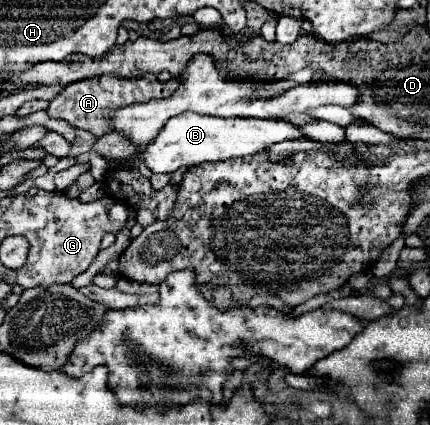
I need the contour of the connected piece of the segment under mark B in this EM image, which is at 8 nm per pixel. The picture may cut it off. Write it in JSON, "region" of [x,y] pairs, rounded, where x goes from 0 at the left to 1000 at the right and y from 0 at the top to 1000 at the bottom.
{"region":[[[423,264],[386,287],[377,311],[358,325],[358,339],[335,353],[330,381],[353,405],[400,409],[414,395],[470,386],[470,381],[507,381],[549,367],[586,367],[600,353],[628,348],[642,334],[702,325],[698,306],[670,287],[651,282],[600,282],[600,278],[516,278],[493,268],[456,268]]]}

